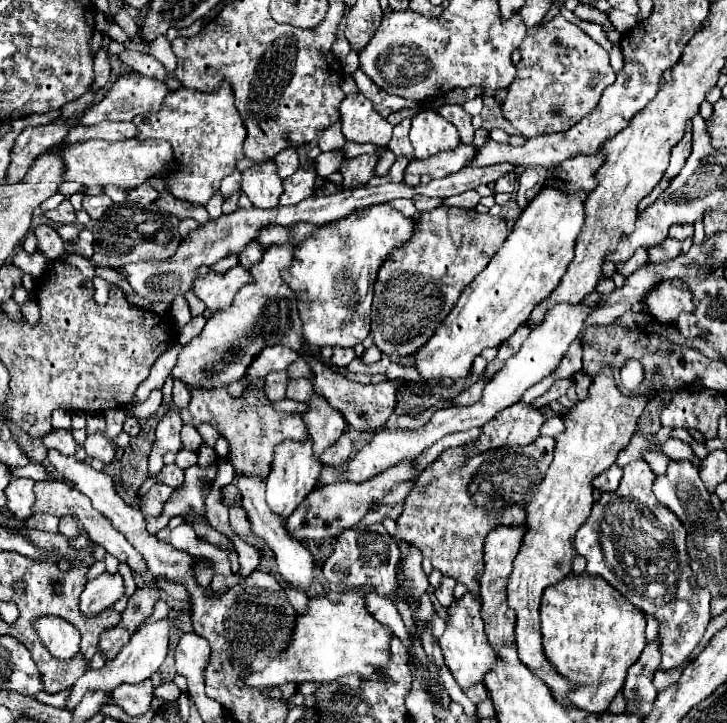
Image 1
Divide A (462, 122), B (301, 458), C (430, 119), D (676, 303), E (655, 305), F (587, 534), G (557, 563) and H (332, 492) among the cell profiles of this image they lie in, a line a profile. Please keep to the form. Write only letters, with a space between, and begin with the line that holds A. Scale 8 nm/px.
A
B
C
D E
F
G
H

